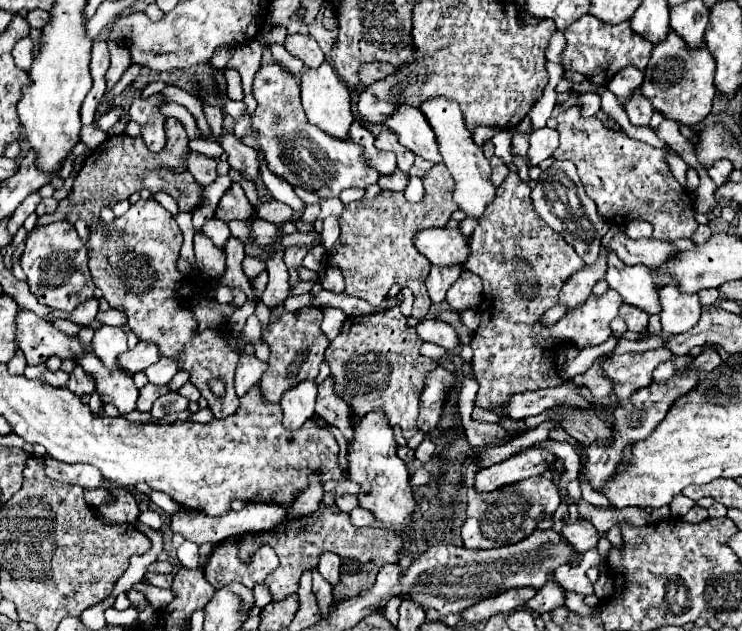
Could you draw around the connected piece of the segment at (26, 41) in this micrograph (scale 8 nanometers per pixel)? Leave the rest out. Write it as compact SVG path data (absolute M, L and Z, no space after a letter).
M24 37L18 41L18 47L12 51L14 55L14 63L22 69L22 71L30 71L32 59L34 59L34 41L30 37Z

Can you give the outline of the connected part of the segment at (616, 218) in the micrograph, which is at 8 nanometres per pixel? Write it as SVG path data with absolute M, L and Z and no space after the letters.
M570 107L560 113L556 129L560 133L560 145L552 159L572 161L576 165L586 195L596 203L604 219L614 225L626 225L634 219L648 221L654 227L654 237L662 241L692 237L698 227L692 201L688 201L682 185L664 163L664 157L672 153L670 147L654 149L642 141L630 139L622 131L610 131L596 117L582 117L580 107Z

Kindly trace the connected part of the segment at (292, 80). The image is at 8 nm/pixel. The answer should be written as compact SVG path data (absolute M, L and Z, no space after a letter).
M262 63L254 77L254 97L258 111L252 113L250 123L258 131L256 137L242 137L244 145L264 155L268 169L288 181L292 187L302 187L318 197L338 197L348 187L362 187L378 181L378 173L362 159L360 145L328 137L322 129L308 123L300 103L298 79L278 63Z

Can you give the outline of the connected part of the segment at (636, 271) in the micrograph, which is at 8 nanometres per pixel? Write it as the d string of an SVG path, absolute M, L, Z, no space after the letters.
M608 255L606 281L610 289L618 291L624 303L642 309L648 315L660 313L658 289L652 281L650 269L644 265L624 265L616 255Z

